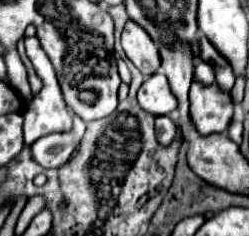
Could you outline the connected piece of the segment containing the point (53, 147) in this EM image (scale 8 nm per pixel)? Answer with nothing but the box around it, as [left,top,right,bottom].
[29,115,85,169]

